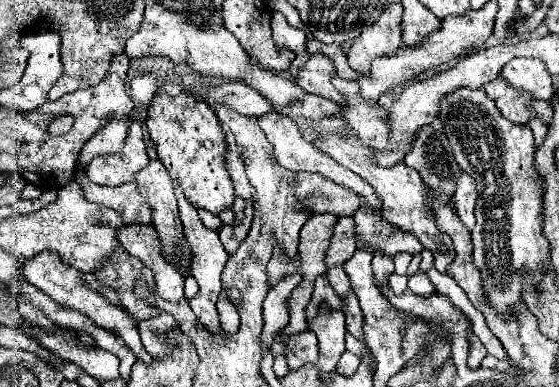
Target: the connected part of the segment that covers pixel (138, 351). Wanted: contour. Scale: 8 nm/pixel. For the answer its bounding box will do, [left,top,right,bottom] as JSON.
[23,251,153,363]

